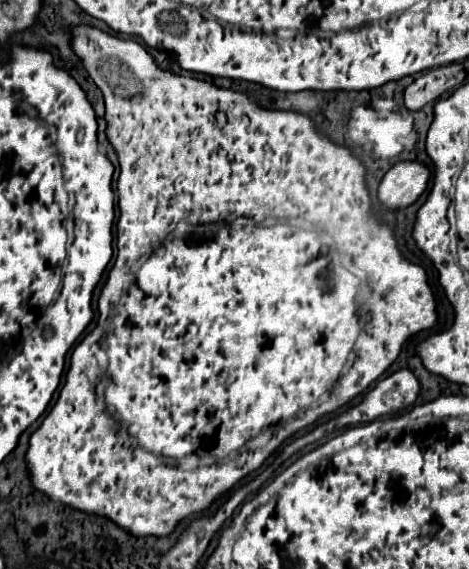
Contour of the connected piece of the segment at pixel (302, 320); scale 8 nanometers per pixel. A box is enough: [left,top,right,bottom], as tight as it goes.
[27,25,437,537]

